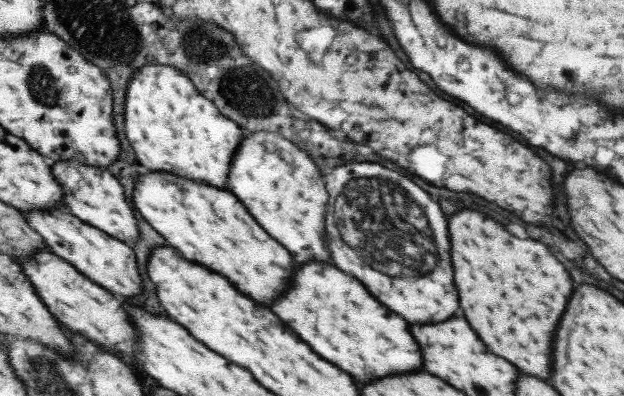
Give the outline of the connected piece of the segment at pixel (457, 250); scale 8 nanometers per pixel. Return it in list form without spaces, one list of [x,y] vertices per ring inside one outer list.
[[[460,210],[458,214],[454,214],[450,218],[450,232],[456,286],[460,288],[460,306],[466,310],[464,314],[468,316],[468,320],[472,320],[472,328],[480,332],[480,338],[484,340],[484,344],[488,344],[488,348],[492,348],[492,352],[496,352],[496,356],[512,360],[512,364],[516,364],[516,368],[520,368],[522,372],[548,378],[552,332],[572,288],[564,266],[554,256],[550,256],[546,246],[542,246],[540,242],[512,236],[500,222],[486,218],[478,210]]]

